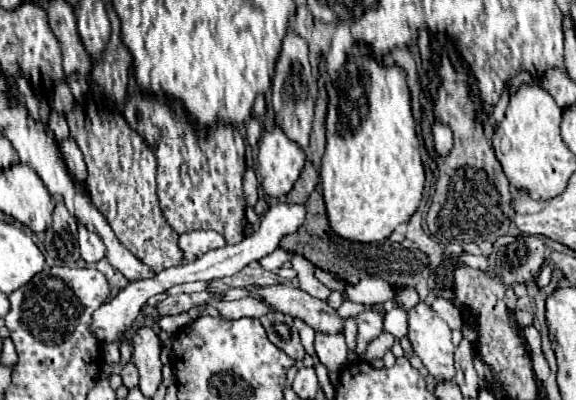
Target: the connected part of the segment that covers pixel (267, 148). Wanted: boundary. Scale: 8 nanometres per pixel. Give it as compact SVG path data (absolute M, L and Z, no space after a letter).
M278 126L262 136L258 170L262 176L262 188L268 196L286 196L294 188L304 164L304 150L296 142L290 142L290 138L286 138Z

